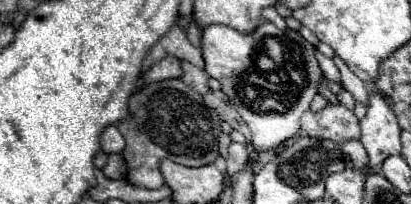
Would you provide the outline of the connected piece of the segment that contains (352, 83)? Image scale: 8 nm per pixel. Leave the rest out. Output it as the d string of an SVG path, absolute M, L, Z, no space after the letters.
M335 55L333 61L335 61L335 65L337 65L339 73L341 73L341 85L343 85L343 89L347 89L347 91L355 97L355 101L361 101L363 105L367 105L369 85L365 85L359 77L355 77L355 75L349 71L349 67L341 61L339 55Z

